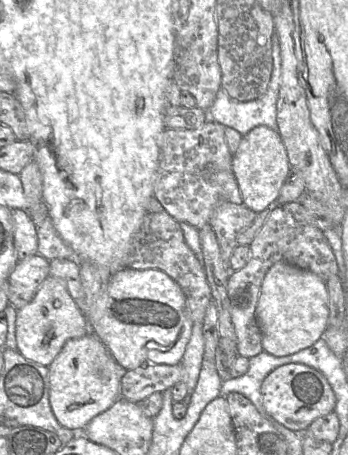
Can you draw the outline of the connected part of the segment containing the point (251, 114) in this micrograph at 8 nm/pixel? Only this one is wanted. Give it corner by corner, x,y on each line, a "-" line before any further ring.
275,32
272,37
272,59
273,68
271,78
265,94
253,101
240,102
231,98
226,91
221,88
215,97
211,107
207,110
208,119
220,123
224,126
233,128
241,135
246,135
249,131
257,126
266,126
272,130
278,131
277,125
277,101
279,97
281,78
282,78
282,58
280,41
278,34

